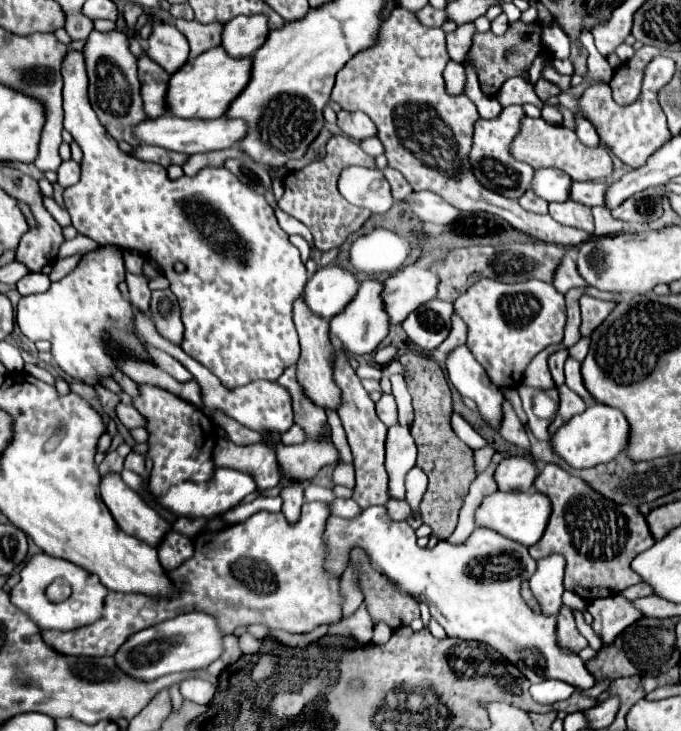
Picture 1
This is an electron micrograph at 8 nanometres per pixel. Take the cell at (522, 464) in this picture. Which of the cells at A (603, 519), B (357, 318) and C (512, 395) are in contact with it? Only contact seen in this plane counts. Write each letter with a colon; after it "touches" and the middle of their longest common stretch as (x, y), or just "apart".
A: touches (534, 478)
B: apart
C: apart

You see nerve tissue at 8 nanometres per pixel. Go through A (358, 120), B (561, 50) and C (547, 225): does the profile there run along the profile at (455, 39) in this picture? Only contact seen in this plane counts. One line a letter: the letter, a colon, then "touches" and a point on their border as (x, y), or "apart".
A: apart
B: apart
C: touches (445, 46)

